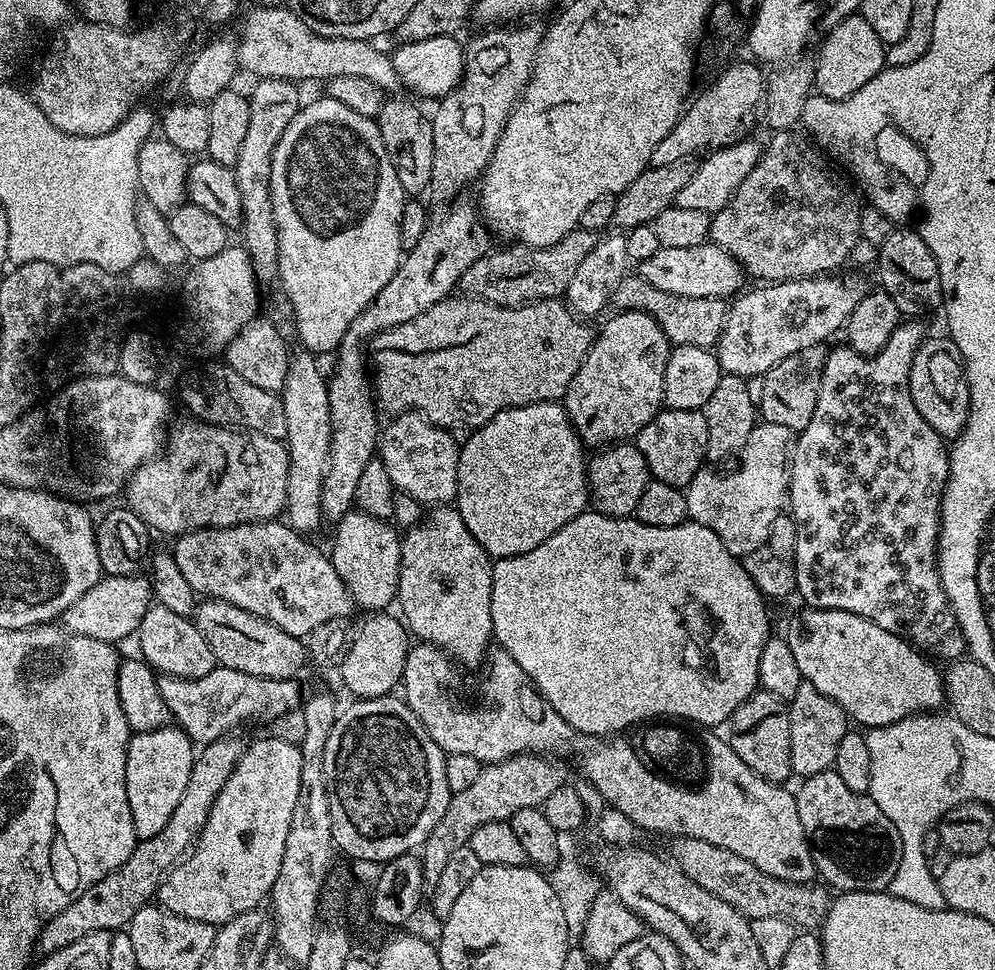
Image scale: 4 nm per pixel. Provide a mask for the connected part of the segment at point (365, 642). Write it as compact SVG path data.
M372 614L355 629L346 658L338 665L340 680L352 698L373 700L397 691L404 678L404 667L410 647L410 633L401 617Z

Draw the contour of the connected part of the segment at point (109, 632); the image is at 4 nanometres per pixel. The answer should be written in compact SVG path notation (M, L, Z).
M147 575L104 576L86 594L80 595L77 602L67 607L60 622L68 632L116 644L139 629L142 618L153 603L152 582Z

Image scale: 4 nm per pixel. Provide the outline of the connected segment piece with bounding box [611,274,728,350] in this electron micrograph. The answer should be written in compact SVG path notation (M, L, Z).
M629 274L622 282L618 282L618 290L614 290L611 303L617 304L615 307L620 310L650 314L662 326L664 333L668 335L668 343L673 346L681 344L682 346L698 346L709 350L715 349L720 340L722 326L726 322L728 313L728 304L723 300L718 298L682 298L678 294L666 294L662 290L658 290L658 286L650 286L650 282L646 282L638 274Z

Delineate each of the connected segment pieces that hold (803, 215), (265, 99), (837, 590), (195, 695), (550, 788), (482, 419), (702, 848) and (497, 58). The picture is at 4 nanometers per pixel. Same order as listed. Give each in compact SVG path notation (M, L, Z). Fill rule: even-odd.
M780 130L773 135L776 137L769 142L768 148L766 144L761 151L760 161L754 170L750 170L742 186L738 186L732 200L712 216L711 243L726 250L726 254L730 254L744 267L749 277L757 276L760 282L803 280L835 273L839 264L850 260L854 246L861 239L861 202L856 201L855 194L844 185L843 178L807 139L799 140L792 134L791 131Z
M291 80L255 81L256 89L250 92L250 126L246 129L246 138L242 141L242 151L238 153L238 162L234 169L238 178L238 190L242 193L242 223L239 235L244 235L242 247L252 259L252 268L257 277L268 278L276 272L278 262L278 230L274 226L274 206L270 202L270 162L274 158L274 148L282 130L290 126L294 114L302 107L300 92Z
M905 319L890 334L890 342L882 346L882 350L874 356L859 356L855 350L841 346L827 353L822 366L822 378L818 386L818 402L814 406L814 418L810 418L810 426L798 433L794 440L792 459L788 470L788 508L792 521L798 530L798 546L796 547L796 592L810 608L826 610L846 610L850 614L858 614L878 626L882 630L890 630L898 638L907 640L913 648L935 658L937 661L951 662L965 655L964 635L958 626L955 614L948 604L944 587L940 581L940 566L936 562L936 554L940 542L940 500L944 497L944 487L948 481L949 445L945 437L940 436L918 414L918 406L914 406L914 398L910 398L910 366L914 362L914 354L918 346L926 339L926 331L919 319Z
M217 666L194 680L178 680L173 676L160 676L157 679L162 702L166 702L169 717L175 727L188 735L193 745L203 746L218 742L223 736L233 735L243 724L255 720L270 722L280 714L301 707L299 679L271 680L258 678L254 674L242 674L242 670L230 670Z
M540 754L511 756L508 760L499 760L497 764L483 765L478 779L468 789L453 792L446 814L442 814L438 826L430 830L430 838L426 838L418 852L425 889L431 890L436 885L442 869L457 850L468 847L468 839L478 826L499 820L508 822L518 810L543 806L546 798L550 798L550 794L554 794L554 790L569 779L568 768L563 763L563 759L551 760Z
M453 294L448 299L430 306L430 310L426 310L426 314L418 314L418 318L414 318L410 322L402 322L402 326L387 328L384 332L379 332L377 336L372 337L370 341L370 368L374 373L374 399L383 411L384 408L388 411L388 414L399 414L405 410L415 410L424 415L431 424L449 430L464 427L468 427L468 430L475 430L481 424L490 422L490 418L494 418L494 414L498 414L507 408L563 401L574 374L578 374L578 366L582 366L586 354L592 349L594 328L591 328L588 324L591 323L587 319L577 316L568 307L567 303L560 298L536 300L532 304L522 304L519 308L503 308L479 298Z
M675 837L671 841L667 855L672 863L677 864L690 878L690 882L698 882L702 890L710 890L714 898L722 898L734 910L738 910L749 920L758 918L782 918L796 925L800 930L816 930L824 923L830 907L829 889L820 882L798 884L786 882L780 878L770 878L770 874L762 874L754 862L746 862L746 858L738 858L730 850L722 850L722 846L713 846L710 842L702 842L702 838Z
M536 22L523 26L492 26L481 31L484 32L481 36L467 41L462 78L453 92L442 97L436 113L430 116L434 134L430 193L434 199L455 201L467 184L475 185L483 177L512 109L532 77L542 35L541 25L532 23Z

